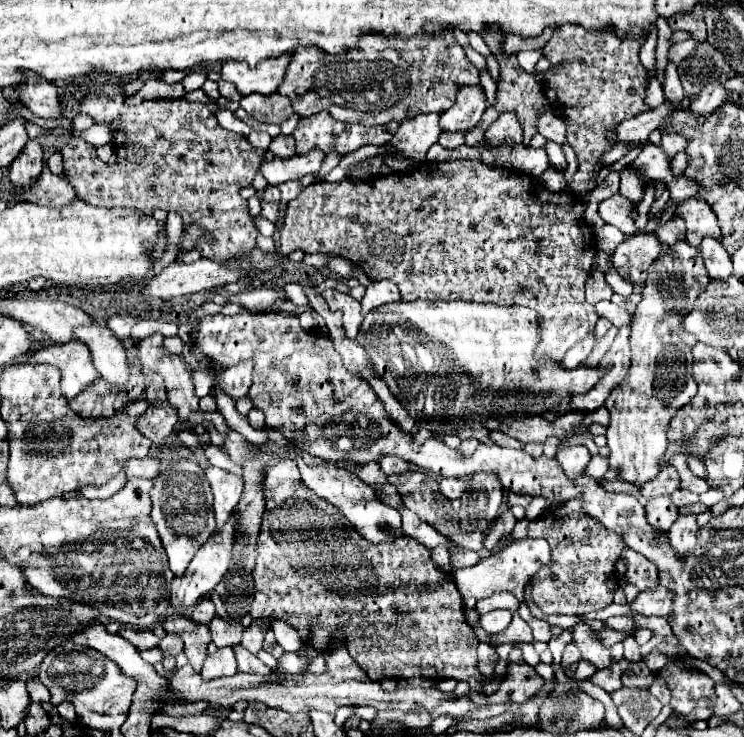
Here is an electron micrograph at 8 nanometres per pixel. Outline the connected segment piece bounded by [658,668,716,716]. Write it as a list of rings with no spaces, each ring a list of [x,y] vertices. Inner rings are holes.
[[[662,668],[658,672],[658,678],[664,682],[664,686],[672,694],[672,700],[670,700],[672,710],[682,716],[690,714],[690,710],[694,710],[698,700],[704,696],[710,698],[712,706],[716,704],[716,696],[714,696],[716,684],[704,672],[686,672],[684,670],[684,672],[678,672],[672,676],[666,668]]]

